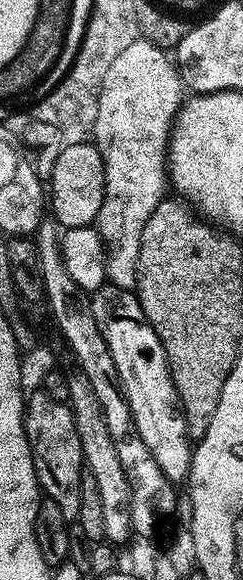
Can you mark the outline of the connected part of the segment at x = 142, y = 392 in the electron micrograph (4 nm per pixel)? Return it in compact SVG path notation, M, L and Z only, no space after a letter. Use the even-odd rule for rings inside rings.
M105 284L91 295L91 300L94 320L98 320L110 356L114 356L120 389L124 391L136 430L146 448L150 448L150 456L158 460L158 468L162 468L164 475L173 484L183 483L192 467L194 442L162 340L158 340L150 320L146 320L146 312L142 312L140 299L129 287L127 290L124 286Z

